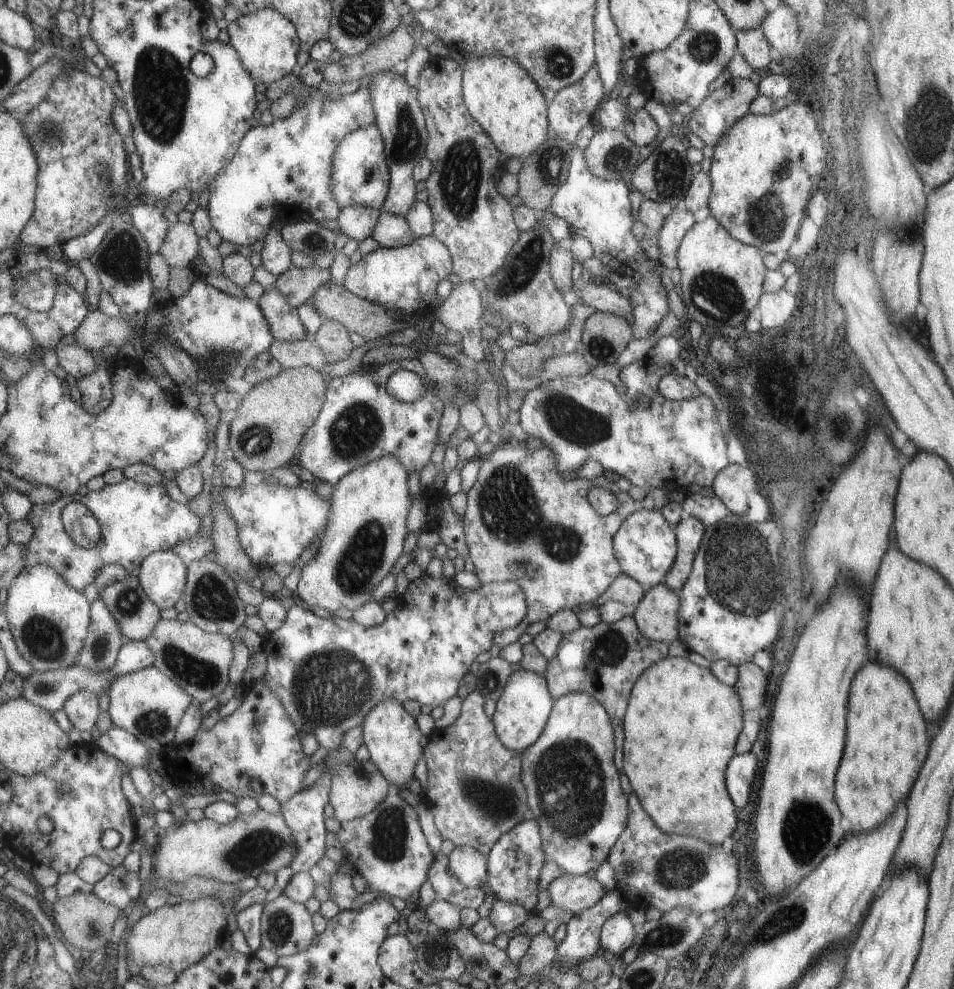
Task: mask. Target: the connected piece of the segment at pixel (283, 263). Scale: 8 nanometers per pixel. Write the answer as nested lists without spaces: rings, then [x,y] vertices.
[[[278,227],[272,229],[261,250],[261,265],[270,273],[280,274],[287,272],[293,265],[291,262],[292,247],[284,239]]]

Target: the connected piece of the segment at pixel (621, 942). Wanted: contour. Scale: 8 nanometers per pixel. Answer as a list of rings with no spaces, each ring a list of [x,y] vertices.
[[[616,912],[607,917],[600,929],[601,948],[614,956],[620,956],[632,944],[635,936],[635,926],[631,924],[627,912]]]

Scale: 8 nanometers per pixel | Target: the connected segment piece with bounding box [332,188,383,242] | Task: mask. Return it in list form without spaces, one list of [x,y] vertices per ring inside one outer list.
[[[332,188],[332,192],[343,206],[340,217],[337,219],[341,232],[349,239],[355,239],[357,242],[365,240],[365,238],[373,238],[383,210],[351,205],[351,198],[349,198],[351,190],[349,188],[341,188],[341,190]]]

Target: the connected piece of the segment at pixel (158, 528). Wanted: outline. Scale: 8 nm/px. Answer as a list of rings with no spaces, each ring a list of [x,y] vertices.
[[[125,478],[114,485],[105,484],[102,489],[89,491],[76,499],[95,514],[101,525],[102,539],[97,546],[86,550],[68,534],[62,514],[63,509],[71,504],[72,498],[63,495],[54,503],[37,503],[33,507],[27,520],[34,531],[31,540],[23,548],[25,568],[35,565],[52,566],[73,588],[82,591],[91,582],[96,582],[104,566],[115,563],[131,573],[137,571],[152,552],[171,551],[175,545],[197,535],[203,522],[191,508],[175,502],[164,486],[147,486],[133,479]]]

